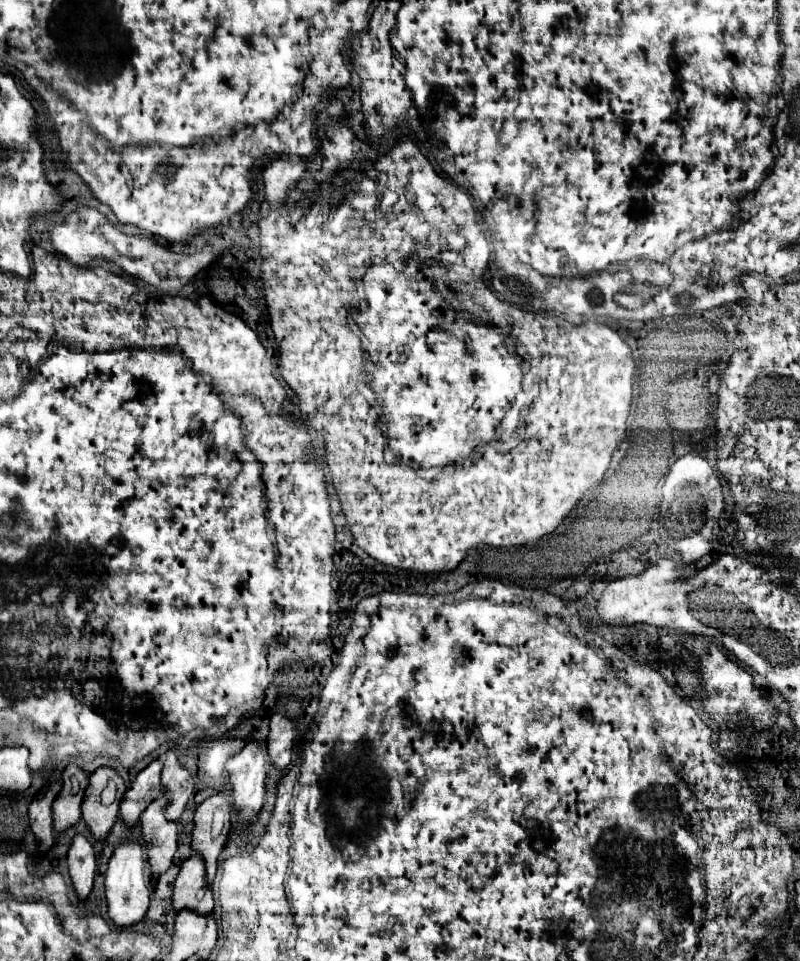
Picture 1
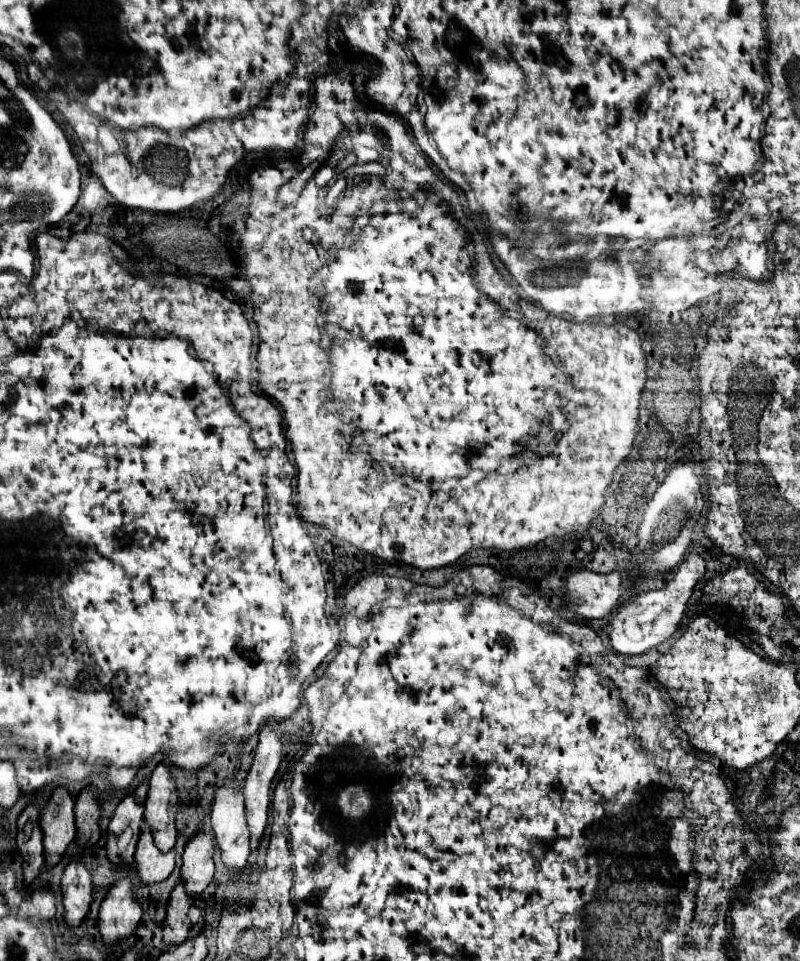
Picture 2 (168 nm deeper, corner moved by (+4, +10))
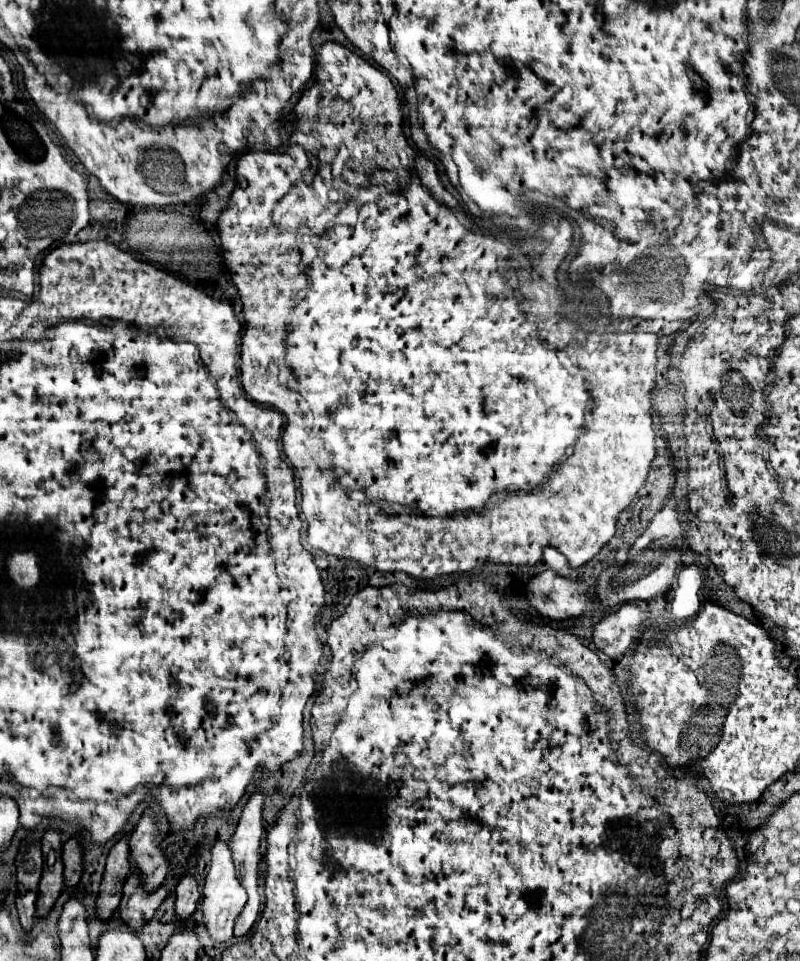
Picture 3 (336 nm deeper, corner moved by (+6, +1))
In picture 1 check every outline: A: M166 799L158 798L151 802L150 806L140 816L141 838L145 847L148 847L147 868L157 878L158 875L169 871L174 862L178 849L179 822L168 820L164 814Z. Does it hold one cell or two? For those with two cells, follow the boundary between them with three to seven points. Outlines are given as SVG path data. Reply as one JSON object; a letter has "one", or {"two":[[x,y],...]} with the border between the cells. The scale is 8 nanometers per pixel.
{"A":"one"}

